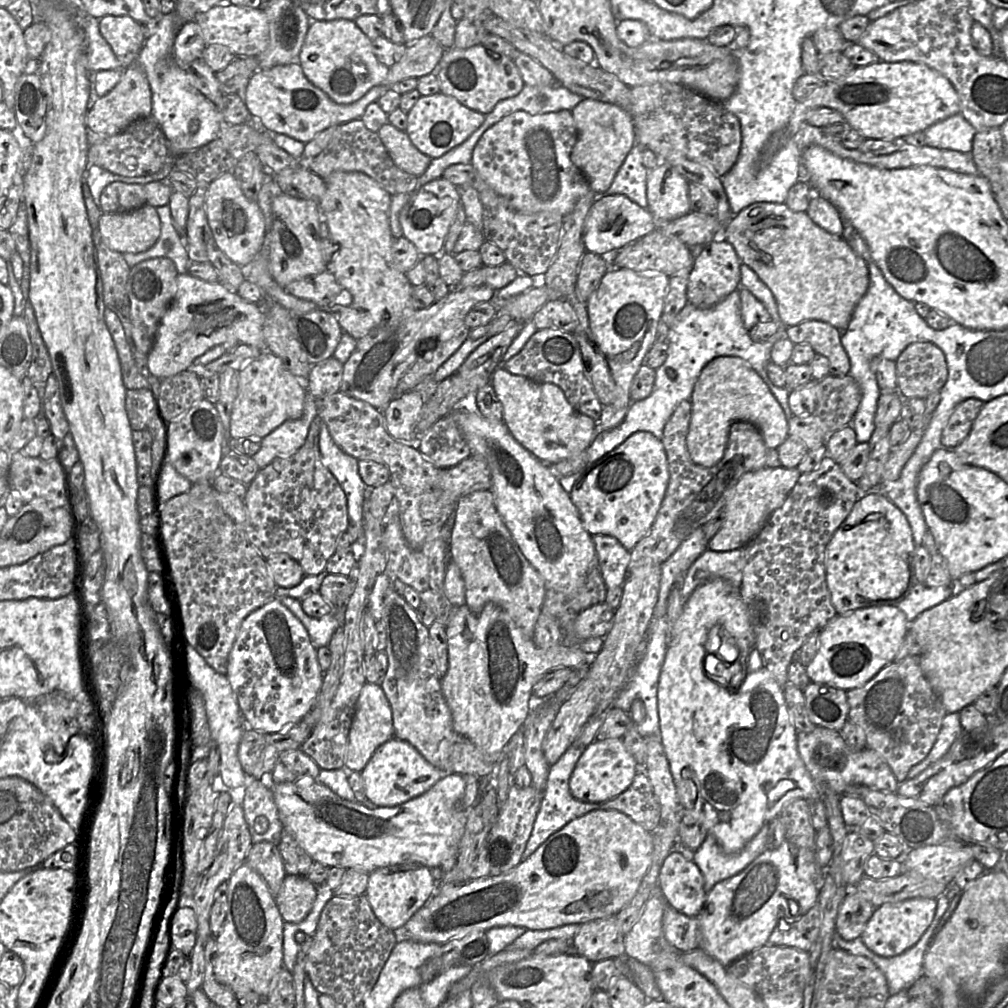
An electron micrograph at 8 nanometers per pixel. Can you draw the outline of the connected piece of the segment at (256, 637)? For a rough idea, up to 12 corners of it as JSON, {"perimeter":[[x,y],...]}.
{"perimeter":[[275,597],[242,622],[226,677],[246,725],[301,721],[317,648]]}

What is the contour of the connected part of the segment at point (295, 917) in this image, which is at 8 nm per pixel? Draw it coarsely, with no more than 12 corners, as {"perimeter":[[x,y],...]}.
{"perimeter":[[286,875],[275,902],[285,922],[310,913],[317,886]]}

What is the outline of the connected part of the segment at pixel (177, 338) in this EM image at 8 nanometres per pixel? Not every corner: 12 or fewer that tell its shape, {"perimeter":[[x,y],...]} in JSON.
{"perimeter":[[178,274],[148,369],[159,379],[229,340],[264,347],[265,311]]}

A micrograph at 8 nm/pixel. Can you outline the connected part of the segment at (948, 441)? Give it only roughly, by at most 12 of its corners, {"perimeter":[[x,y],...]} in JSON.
{"perimeter":[[968,398],[956,406],[942,431],[943,448],[969,435],[983,405]]}

